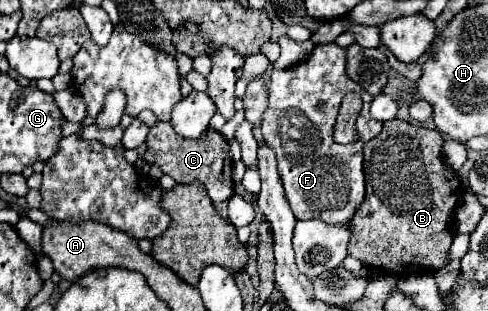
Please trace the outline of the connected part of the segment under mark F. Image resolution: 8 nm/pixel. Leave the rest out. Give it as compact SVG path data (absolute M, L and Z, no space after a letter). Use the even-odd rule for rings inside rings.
M325 44L325 46L315 46L311 56L287 70L273 70L271 80L269 80L269 106L263 112L261 128L263 128L263 138L271 150L275 150L277 162L279 162L279 172L281 172L281 182L285 186L285 196L291 204L291 210L297 220L309 220L317 218L327 224L347 224L355 210L361 206L365 198L365 176L363 176L363 146L369 142L373 136L381 132L381 122L373 120L369 116L369 104L371 104L371 94L363 92L361 86L355 86L353 80L347 78L345 74L345 52L337 44ZM347 92L357 92L363 98L363 110L357 120L357 130L359 130L359 140L351 142L347 146L341 146L333 142L333 124L337 118L339 104ZM317 104L323 104L319 110Z

